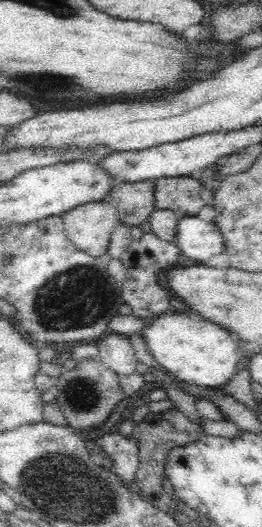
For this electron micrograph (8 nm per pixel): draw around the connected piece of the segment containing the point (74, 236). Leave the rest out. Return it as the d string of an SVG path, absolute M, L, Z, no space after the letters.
M103 200L80 204L64 212L62 217L69 240L96 258L106 255L109 237L120 222L117 208Z

